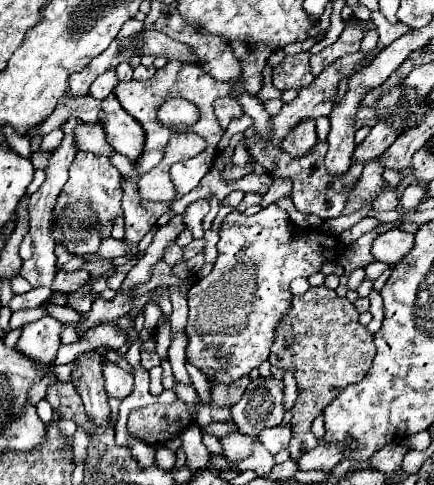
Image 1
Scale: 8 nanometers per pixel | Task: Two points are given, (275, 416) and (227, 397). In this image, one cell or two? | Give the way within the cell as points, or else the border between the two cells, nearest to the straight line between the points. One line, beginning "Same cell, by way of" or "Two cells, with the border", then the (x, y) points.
Two cells, with the border (230, 409), (235, 404), (237, 404), (239, 400), (241, 400), (241, 398), (244, 396), (244, 393), (247, 391), (249, 382), (251, 381)

